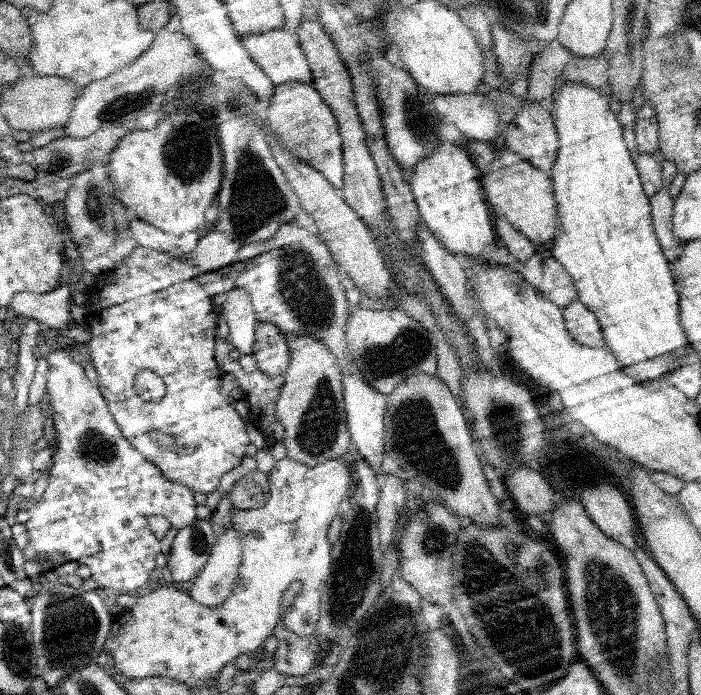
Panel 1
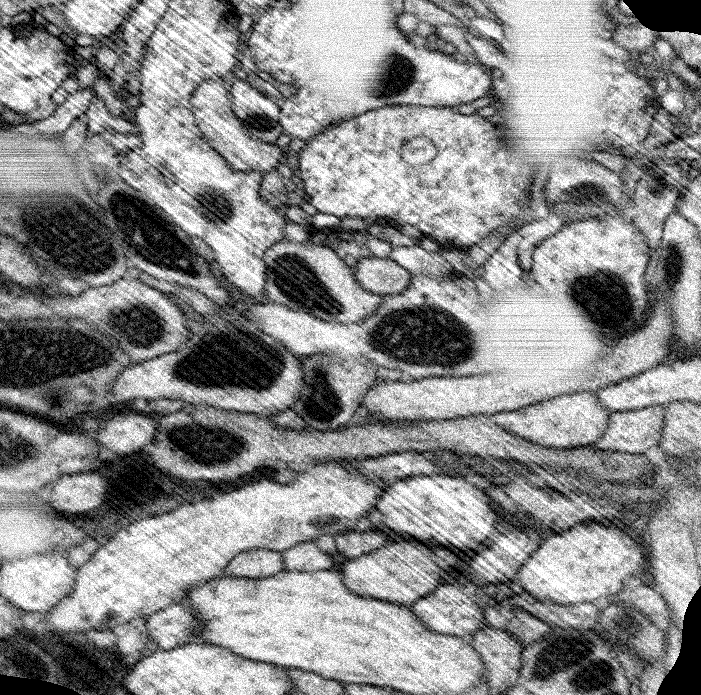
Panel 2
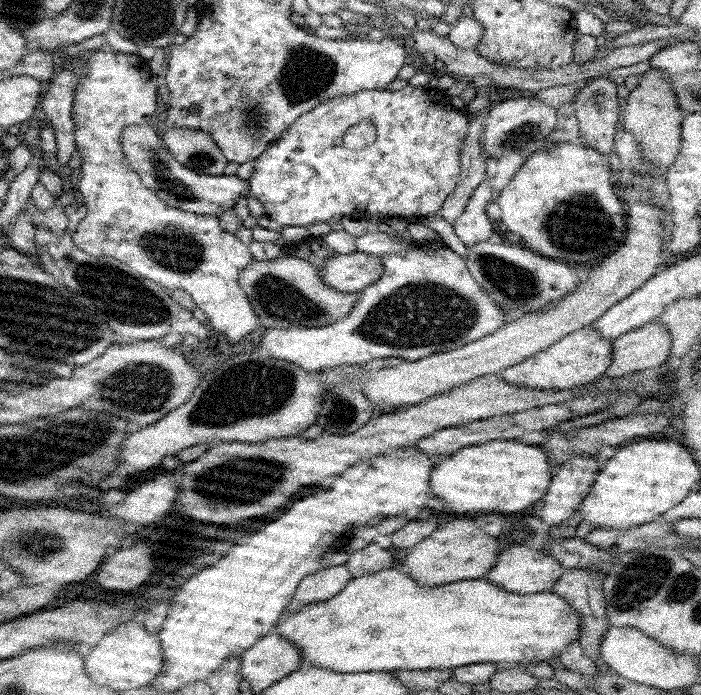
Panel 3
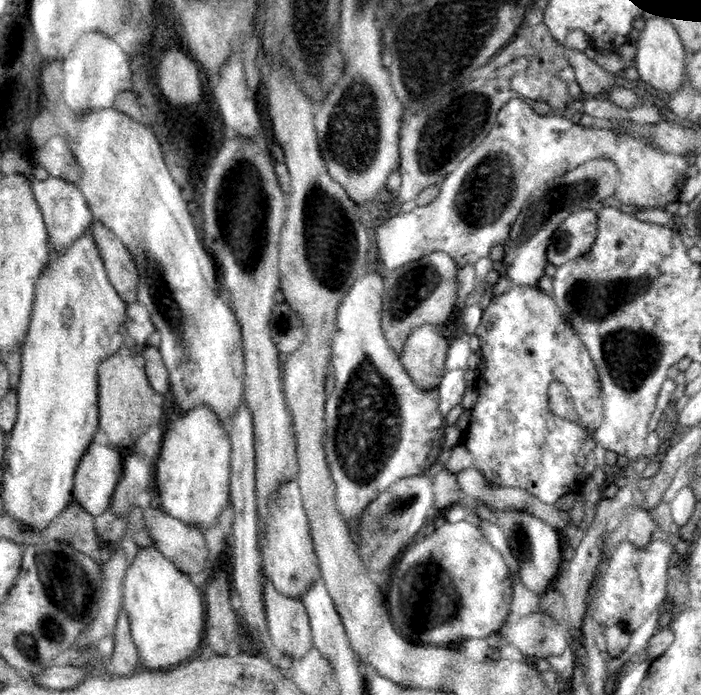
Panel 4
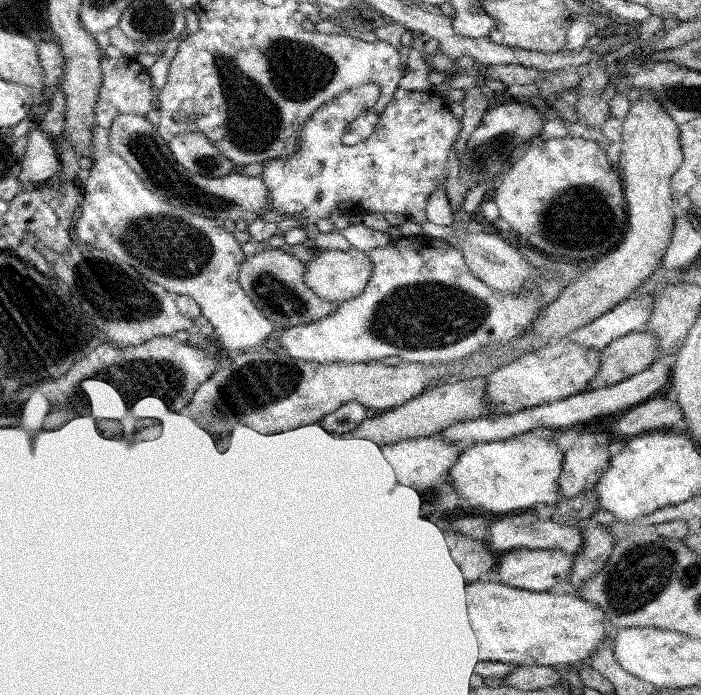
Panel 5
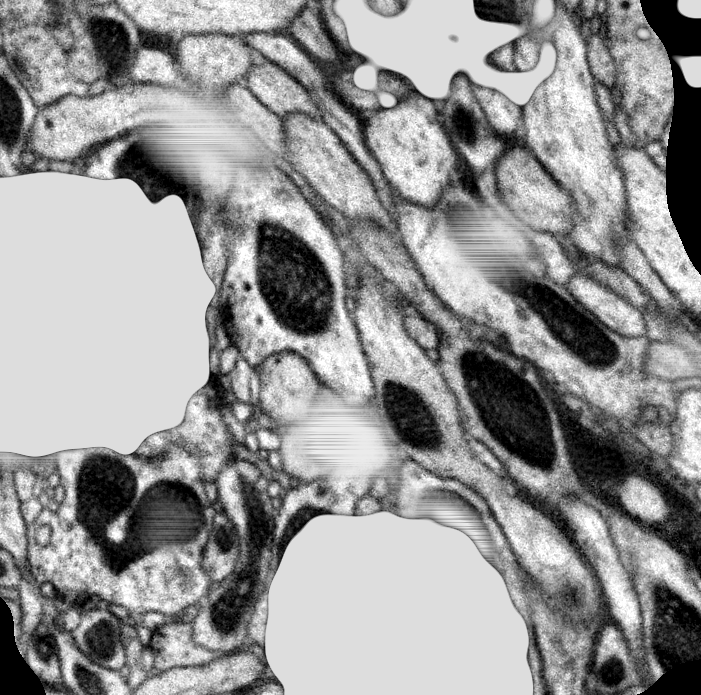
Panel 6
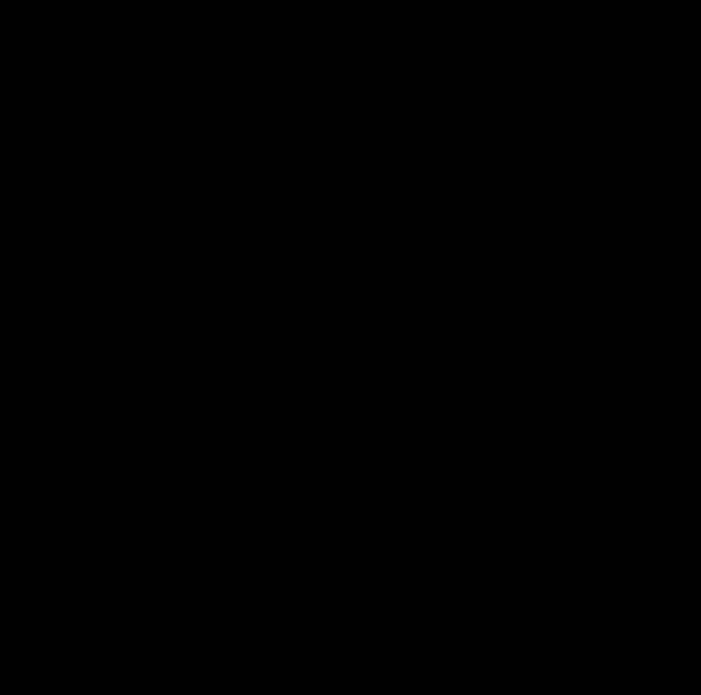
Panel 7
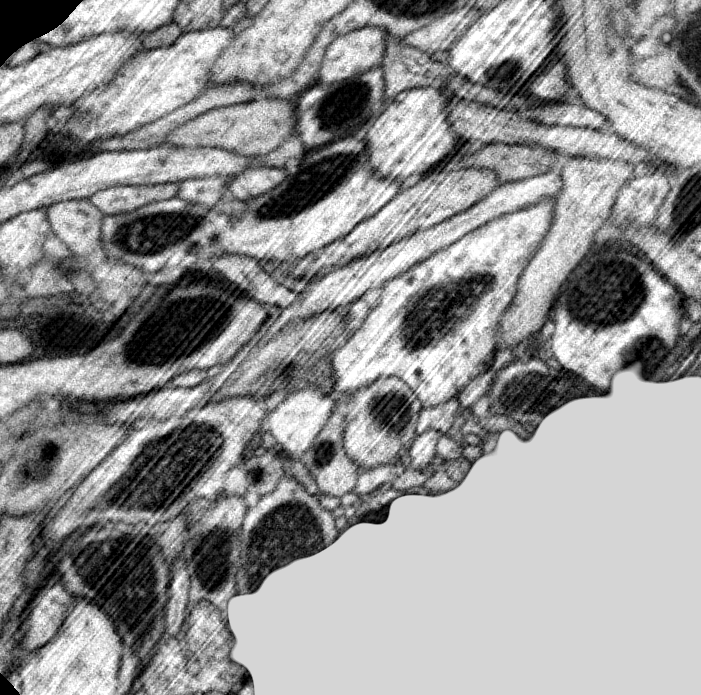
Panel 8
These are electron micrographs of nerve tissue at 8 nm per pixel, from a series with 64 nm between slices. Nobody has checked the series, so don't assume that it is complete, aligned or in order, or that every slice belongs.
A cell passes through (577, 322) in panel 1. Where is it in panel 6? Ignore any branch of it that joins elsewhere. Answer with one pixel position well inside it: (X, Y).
(599, 300)

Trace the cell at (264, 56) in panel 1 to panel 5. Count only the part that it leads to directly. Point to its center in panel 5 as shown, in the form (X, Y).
(621, 359)

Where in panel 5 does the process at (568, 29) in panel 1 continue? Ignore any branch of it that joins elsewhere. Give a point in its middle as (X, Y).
(664, 658)

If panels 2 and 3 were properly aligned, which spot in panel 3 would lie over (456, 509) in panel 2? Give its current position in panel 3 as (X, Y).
(498, 472)

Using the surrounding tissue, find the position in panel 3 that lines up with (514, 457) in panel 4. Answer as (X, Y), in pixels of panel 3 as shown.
(425, 165)

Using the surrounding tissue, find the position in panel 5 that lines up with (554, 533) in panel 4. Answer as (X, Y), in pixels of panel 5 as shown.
(491, 111)

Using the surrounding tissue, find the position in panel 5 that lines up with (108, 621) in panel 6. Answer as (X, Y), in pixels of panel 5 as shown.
(169, 30)

